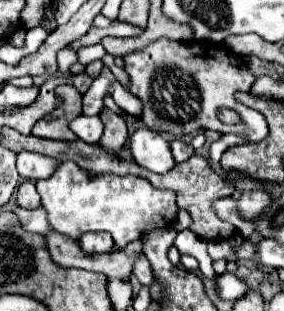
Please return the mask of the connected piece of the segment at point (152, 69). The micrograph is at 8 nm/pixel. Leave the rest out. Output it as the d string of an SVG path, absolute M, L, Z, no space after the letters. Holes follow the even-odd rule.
M157 38L145 48L123 56L123 70L129 74L129 92L143 102L139 118L143 124L157 132L171 136L189 136L197 130L217 130L221 134L243 134L249 142L259 142L267 136L267 120L261 112L235 100L237 90L251 90L255 76L249 72L243 56L225 50L211 42L175 42ZM219 108L231 108L239 114L239 124L223 124L217 120Z

